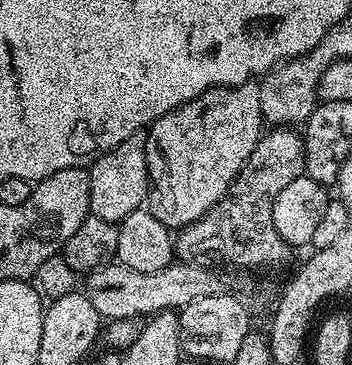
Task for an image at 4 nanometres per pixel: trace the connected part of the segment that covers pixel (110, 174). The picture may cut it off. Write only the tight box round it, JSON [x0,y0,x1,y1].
[87,134,148,225]

